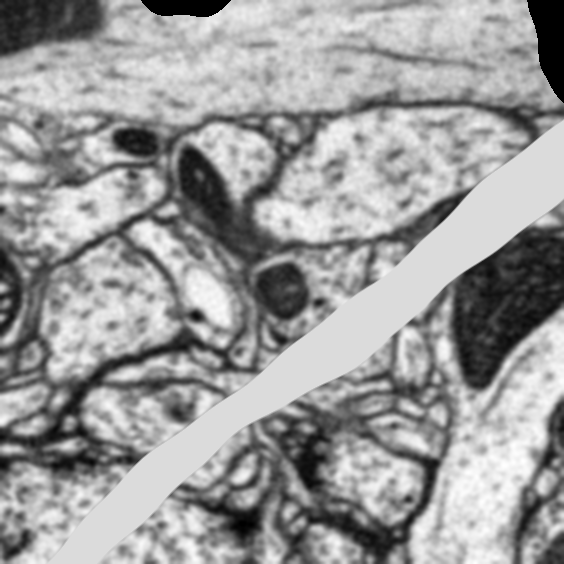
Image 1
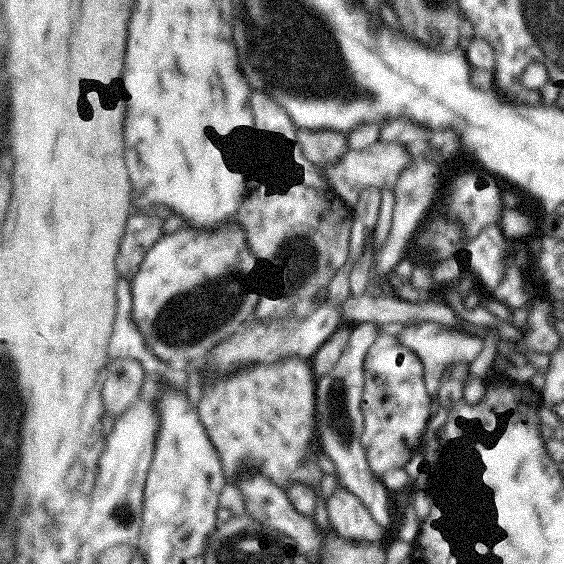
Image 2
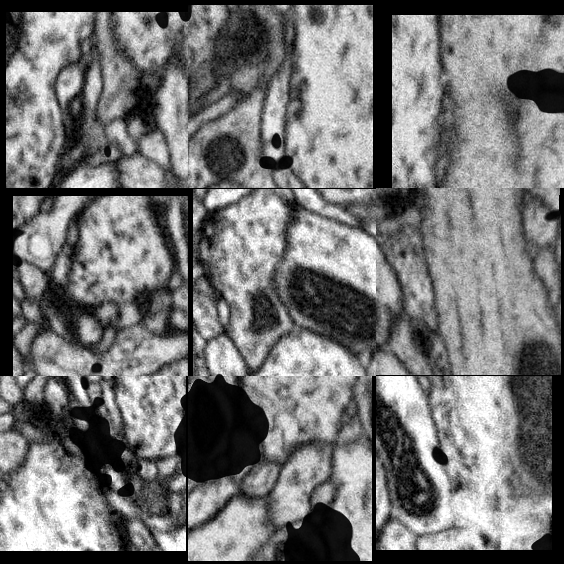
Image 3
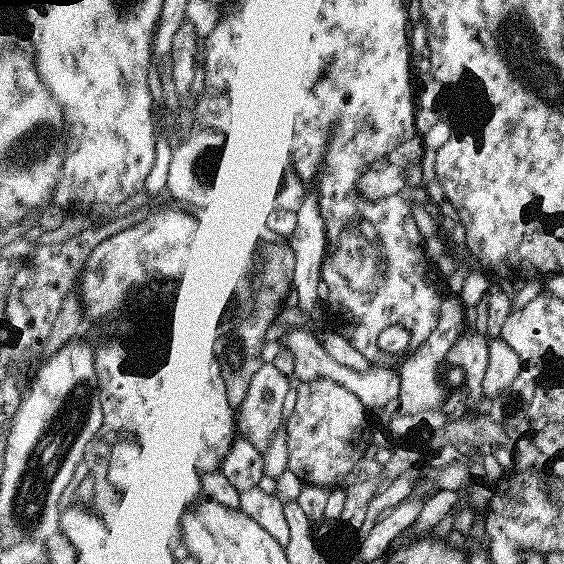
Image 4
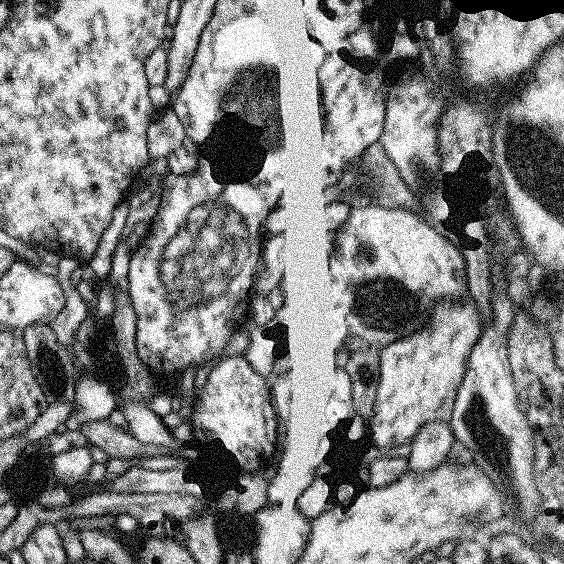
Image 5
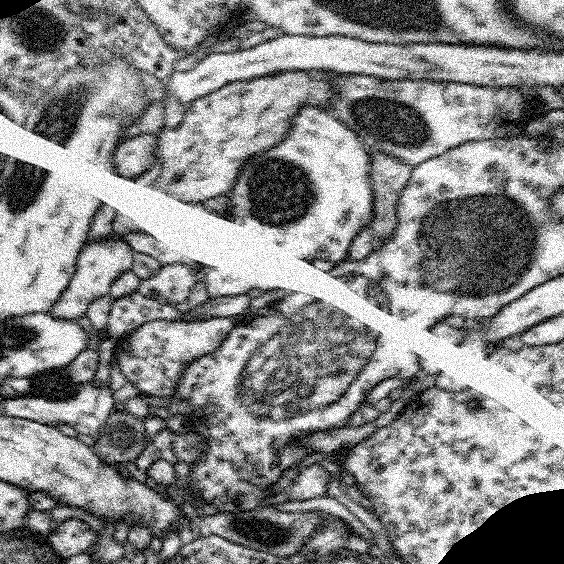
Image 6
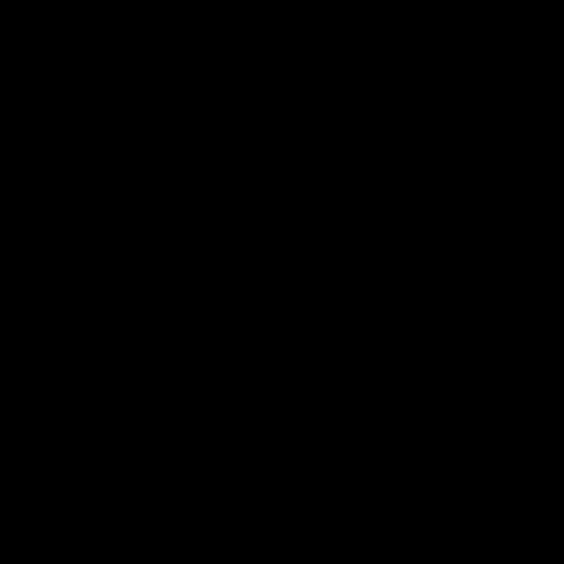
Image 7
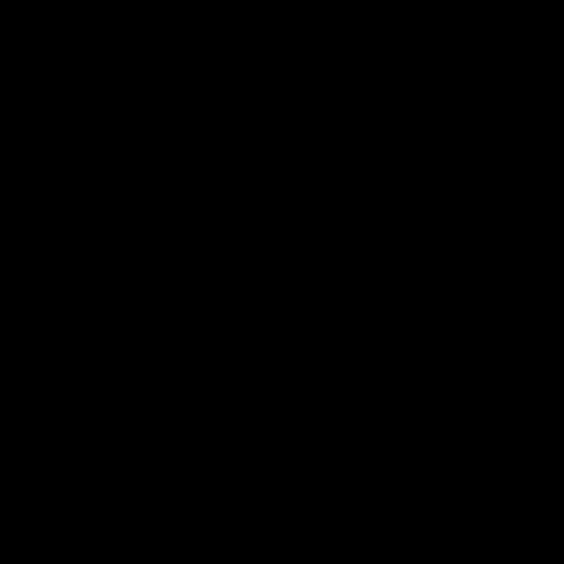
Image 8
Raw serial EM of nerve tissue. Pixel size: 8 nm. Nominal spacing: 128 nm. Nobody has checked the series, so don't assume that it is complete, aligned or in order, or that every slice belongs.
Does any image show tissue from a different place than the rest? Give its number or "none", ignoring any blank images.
none

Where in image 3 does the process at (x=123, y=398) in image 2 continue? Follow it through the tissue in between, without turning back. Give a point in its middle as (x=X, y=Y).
(x=400, y=344)

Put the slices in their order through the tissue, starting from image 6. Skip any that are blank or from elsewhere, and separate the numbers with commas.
6, 5, 4, 3, 2, 1

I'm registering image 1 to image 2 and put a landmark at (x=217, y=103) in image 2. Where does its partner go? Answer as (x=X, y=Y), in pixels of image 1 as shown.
(x=423, y=192)

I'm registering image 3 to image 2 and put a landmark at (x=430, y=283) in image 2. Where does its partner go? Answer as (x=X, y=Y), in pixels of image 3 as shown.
(x=129, y=300)

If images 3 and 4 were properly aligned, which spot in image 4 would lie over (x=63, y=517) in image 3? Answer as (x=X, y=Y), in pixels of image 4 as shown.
(x=411, y=557)

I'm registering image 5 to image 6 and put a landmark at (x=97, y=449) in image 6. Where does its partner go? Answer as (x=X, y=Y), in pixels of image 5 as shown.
(x=154, y=508)

